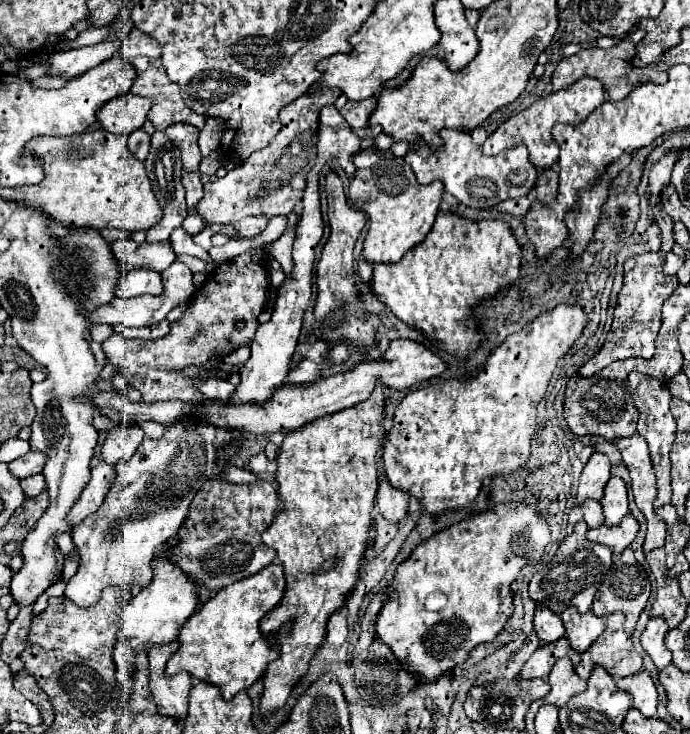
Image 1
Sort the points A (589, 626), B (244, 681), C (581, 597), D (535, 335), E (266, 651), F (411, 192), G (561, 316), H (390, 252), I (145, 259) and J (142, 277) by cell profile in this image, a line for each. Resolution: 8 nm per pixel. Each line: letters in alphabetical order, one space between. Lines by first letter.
A
B E
C
D G
F H
I
J

